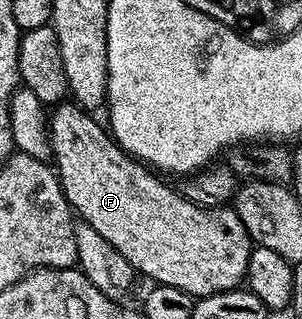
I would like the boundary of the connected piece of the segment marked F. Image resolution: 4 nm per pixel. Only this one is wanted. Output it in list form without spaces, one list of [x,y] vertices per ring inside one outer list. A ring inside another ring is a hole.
[[[60,103],[54,106],[53,112],[49,117],[49,128],[51,131],[51,157],[53,158],[53,168],[59,178],[59,186],[63,189],[63,194],[67,196],[67,202],[70,203],[72,210],[77,214],[78,220],[84,225],[93,227],[93,231],[97,231],[100,235],[105,235],[105,239],[109,239],[109,243],[113,243],[113,247],[117,247],[117,251],[121,251],[121,255],[125,255],[125,259],[129,259],[129,263],[135,268],[136,274],[145,276],[155,285],[164,285],[165,287],[177,287],[177,291],[185,291],[190,297],[200,298],[208,297],[214,293],[221,291],[229,291],[230,289],[240,288],[244,284],[247,268],[249,267],[249,255],[253,248],[253,242],[247,233],[245,223],[241,223],[241,219],[235,214],[234,208],[220,207],[218,209],[206,209],[203,205],[193,203],[187,197],[184,197],[178,188],[170,189],[166,185],[162,176],[156,175],[148,166],[141,161],[128,155],[124,149],[120,149],[118,143],[106,128],[103,129],[90,117],[86,108],[80,107],[78,104]]]

